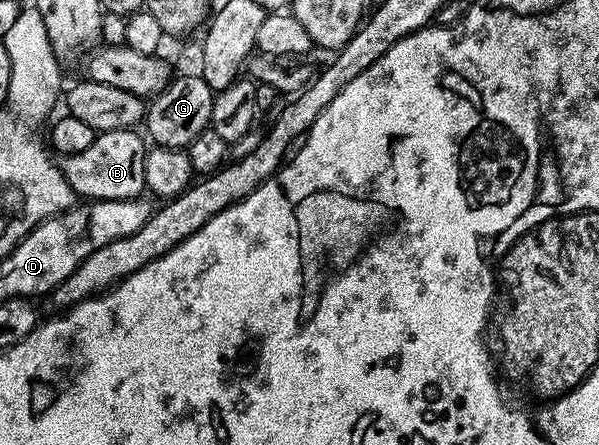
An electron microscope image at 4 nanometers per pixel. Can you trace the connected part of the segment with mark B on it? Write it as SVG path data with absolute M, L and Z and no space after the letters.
M127 128L97 133L94 144L82 152L65 154L58 165L70 184L73 195L80 200L101 202L115 198L138 198L145 193L144 156L146 138L139 129Z

